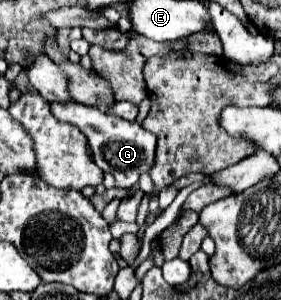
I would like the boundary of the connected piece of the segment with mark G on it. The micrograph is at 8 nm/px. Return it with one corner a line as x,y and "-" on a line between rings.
54,101
50,103
50,111
58,121
76,125
88,139
88,145
94,153
94,163
102,169
114,175
116,187
126,189
132,187
138,181
138,175
144,171
150,171
154,163
154,147
156,139
152,133
142,129
138,123
130,123
126,119
120,119
116,115
108,115
100,111
98,107
90,107
78,101

